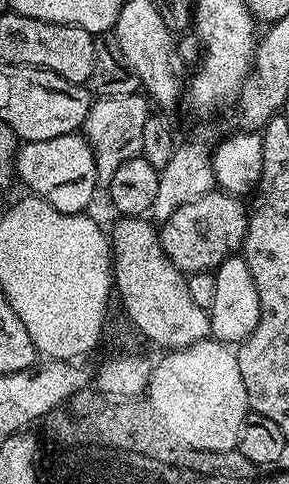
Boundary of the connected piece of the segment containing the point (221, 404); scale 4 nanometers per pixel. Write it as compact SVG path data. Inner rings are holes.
M205 340L165 353L163 357L152 367L148 388L174 438L181 443L188 441L192 446L237 449L250 407L235 353L225 343Z

